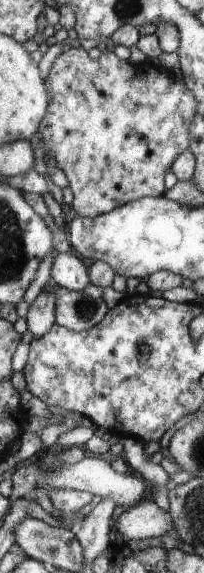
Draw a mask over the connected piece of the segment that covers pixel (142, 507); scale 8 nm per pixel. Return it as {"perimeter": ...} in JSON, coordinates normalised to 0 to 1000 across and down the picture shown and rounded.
{"perimeter":[[[686,871],[627,885],[574,904],[569,920],[608,944],[770,939],[809,935],[833,923],[863,923],[833,892],[794,892],[765,874],[721,871]]]}

